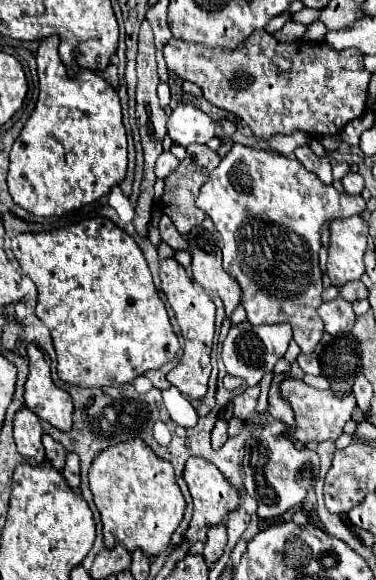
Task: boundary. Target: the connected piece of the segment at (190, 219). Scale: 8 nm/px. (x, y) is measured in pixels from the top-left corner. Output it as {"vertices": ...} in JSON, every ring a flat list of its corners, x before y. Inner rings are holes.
{"vertices":[[191,144,191,146,187,146,185,160,181,160,177,170,165,178,165,194,161,198,161,206,163,206,163,212,173,220,173,224,177,226,177,230,183,236,187,236,191,232,191,228,199,226,205,218,203,210,197,208,195,198,199,194,199,188,207,182,209,174,219,166,219,162,221,162,219,154,213,152,211,148,207,148,203,144]]}

